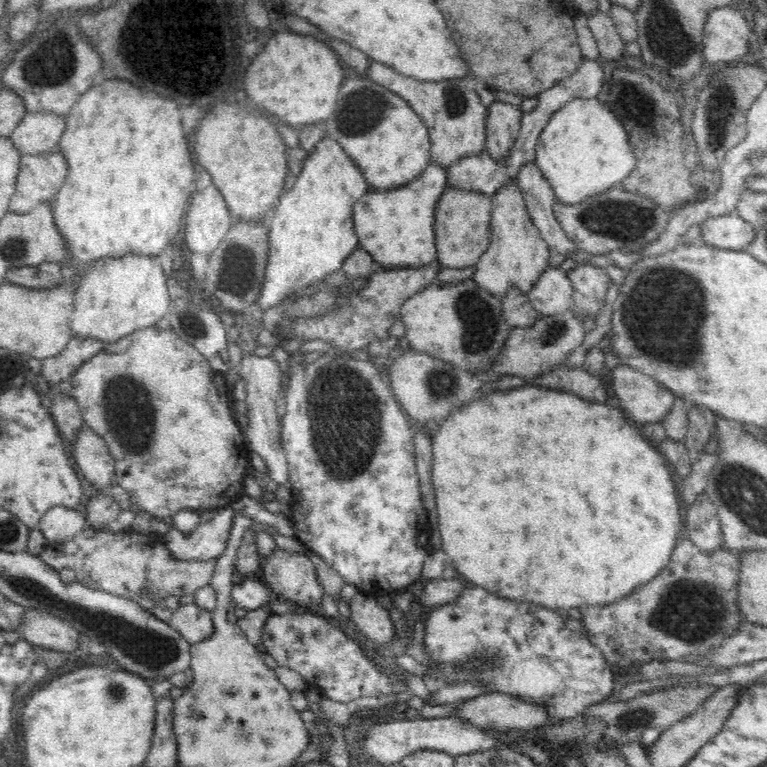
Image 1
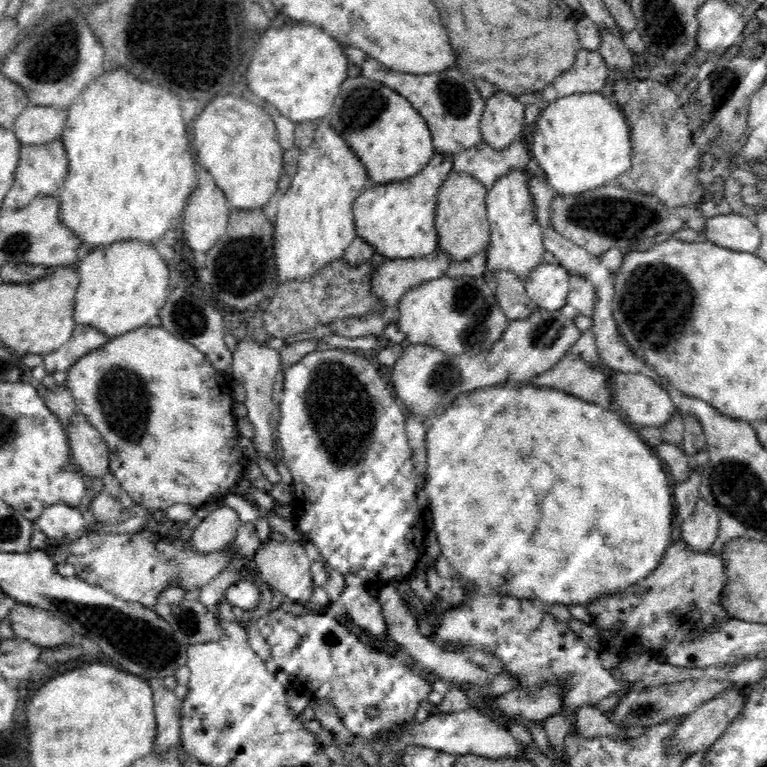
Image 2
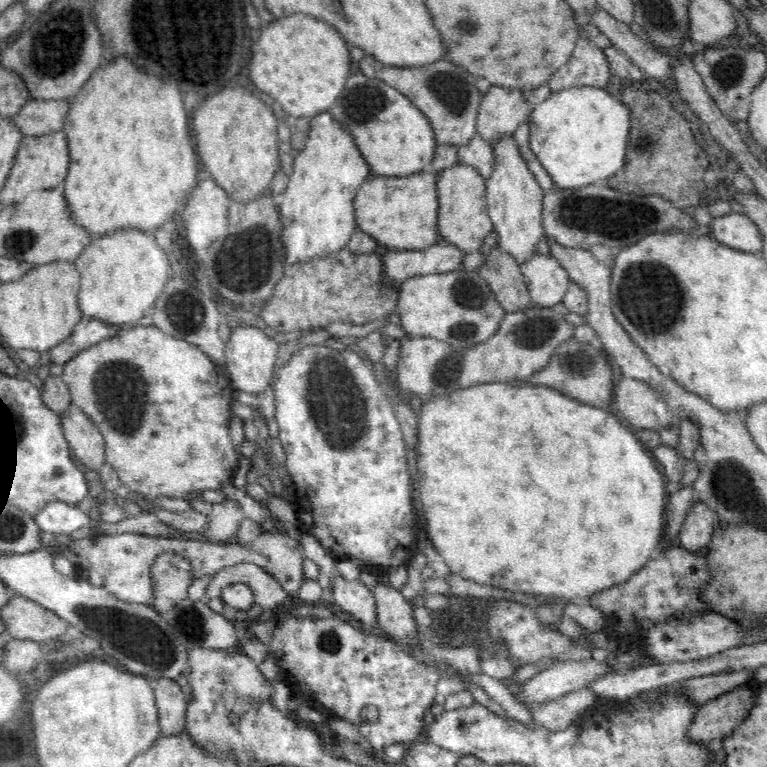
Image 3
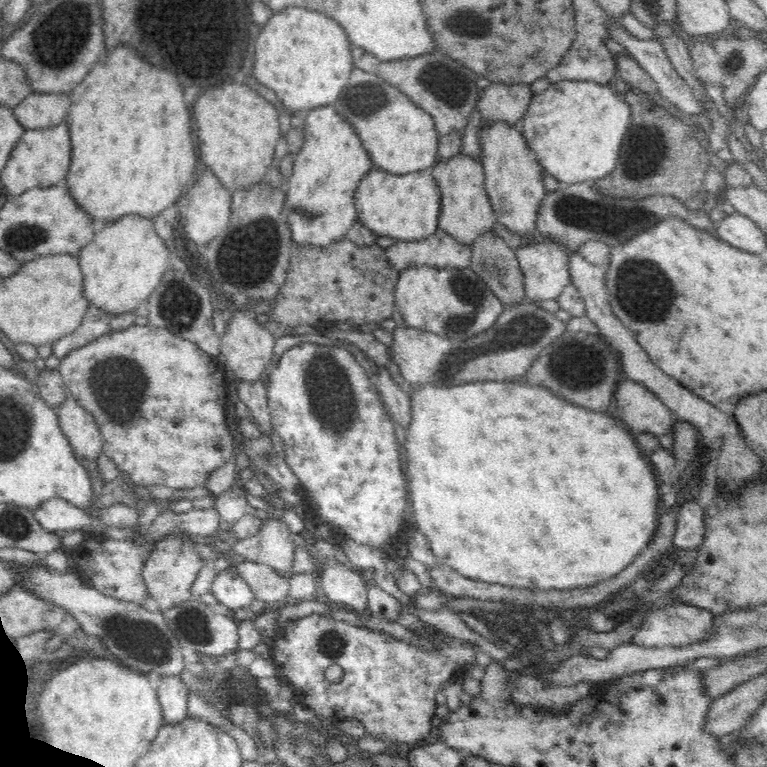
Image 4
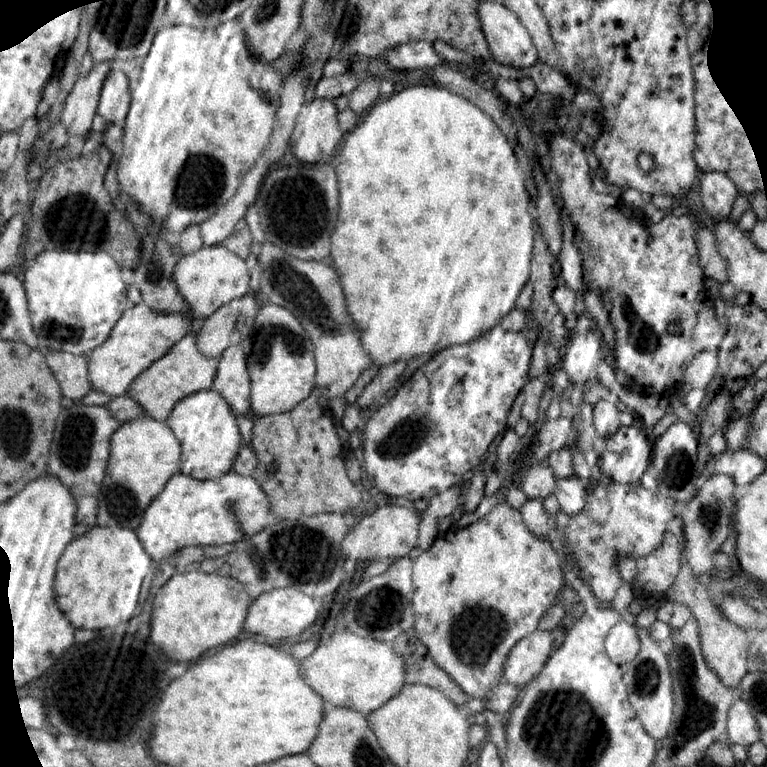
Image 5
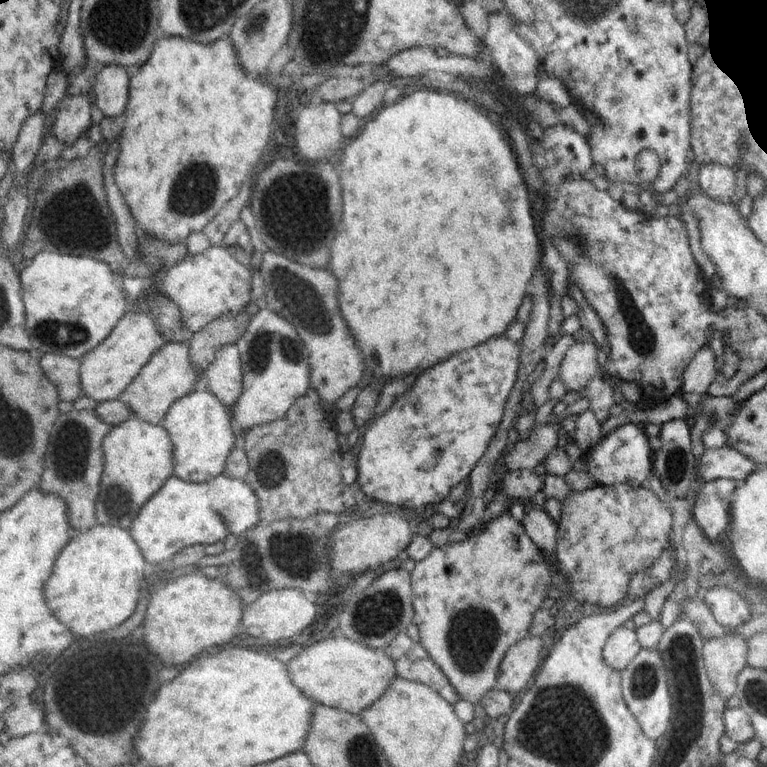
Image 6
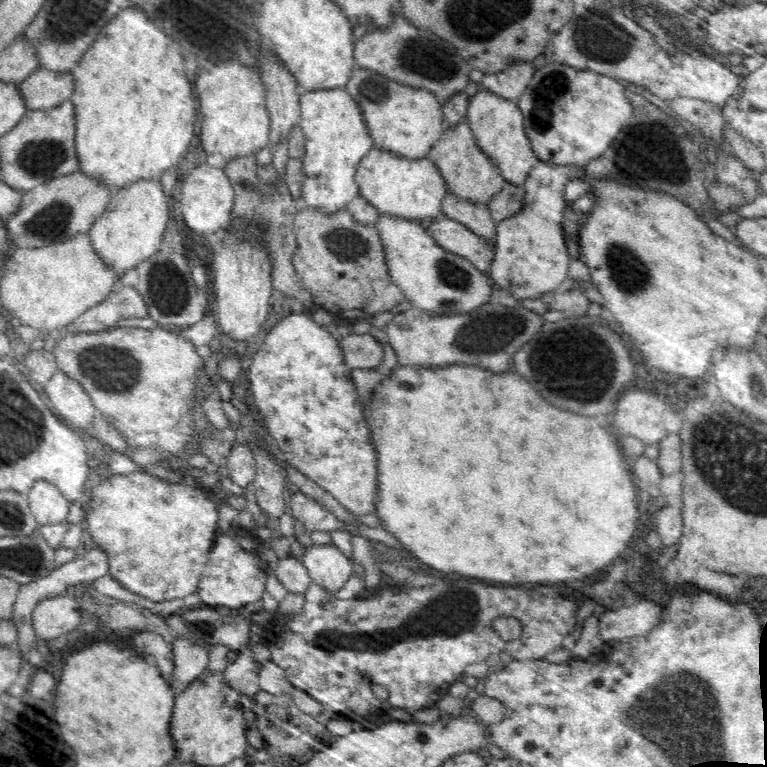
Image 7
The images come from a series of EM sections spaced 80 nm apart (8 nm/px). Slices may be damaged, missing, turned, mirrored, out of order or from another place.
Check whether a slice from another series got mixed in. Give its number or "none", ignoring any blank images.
none

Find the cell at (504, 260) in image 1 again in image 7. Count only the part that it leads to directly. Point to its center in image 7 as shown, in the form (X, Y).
(498, 124)

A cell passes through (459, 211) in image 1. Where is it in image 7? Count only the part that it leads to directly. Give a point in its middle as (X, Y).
(468, 173)

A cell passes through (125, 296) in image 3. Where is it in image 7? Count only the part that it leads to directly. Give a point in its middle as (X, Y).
(131, 229)

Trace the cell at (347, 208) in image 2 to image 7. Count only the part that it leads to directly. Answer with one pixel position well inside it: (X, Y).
(336, 134)

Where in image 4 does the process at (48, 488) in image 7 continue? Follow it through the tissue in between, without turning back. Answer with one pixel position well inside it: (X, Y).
(57, 515)

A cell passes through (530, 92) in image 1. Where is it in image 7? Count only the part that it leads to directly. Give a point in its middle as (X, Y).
(499, 3)

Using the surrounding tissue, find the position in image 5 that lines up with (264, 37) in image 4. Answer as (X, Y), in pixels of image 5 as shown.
(103, 619)

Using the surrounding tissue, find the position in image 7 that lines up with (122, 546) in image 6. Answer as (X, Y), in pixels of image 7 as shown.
(327, 81)

